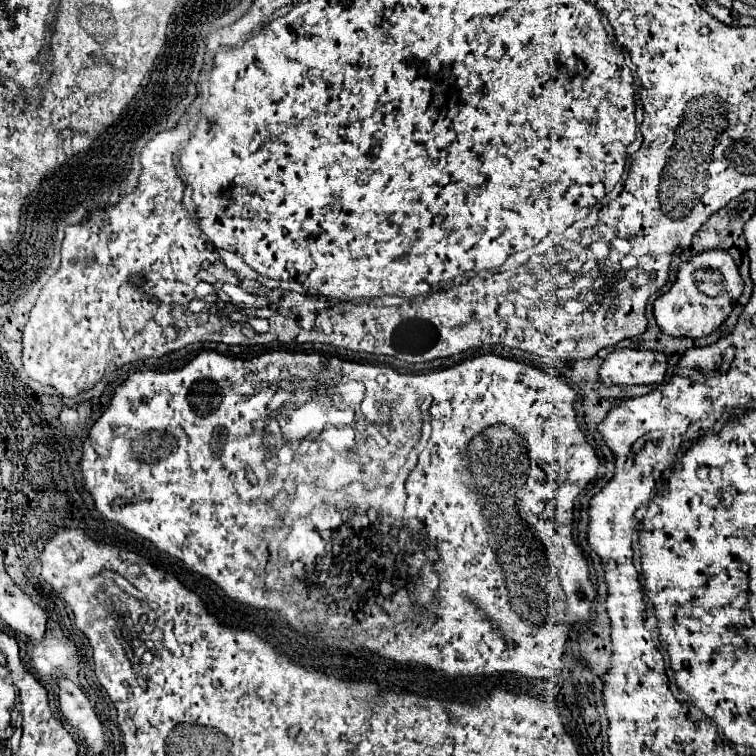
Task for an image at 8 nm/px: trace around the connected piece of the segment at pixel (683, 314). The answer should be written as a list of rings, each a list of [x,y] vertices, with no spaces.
[[[724,249],[700,253],[692,261],[680,265],[676,283],[654,301],[654,319],[664,335],[686,339],[708,337],[732,313],[742,293],[742,287],[744,285],[738,275],[736,263],[732,257],[728,257]]]

